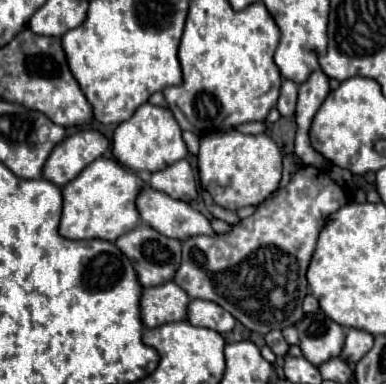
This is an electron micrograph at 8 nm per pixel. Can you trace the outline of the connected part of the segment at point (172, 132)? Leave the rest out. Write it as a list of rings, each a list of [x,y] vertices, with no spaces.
[[[144,102],[142,106],[138,106],[128,120],[116,126],[114,138],[112,138],[112,152],[122,166],[134,172],[158,172],[174,164],[176,160],[186,158],[188,154],[186,144],[180,136],[180,126],[174,120],[172,112],[166,108],[154,106],[150,102]]]

